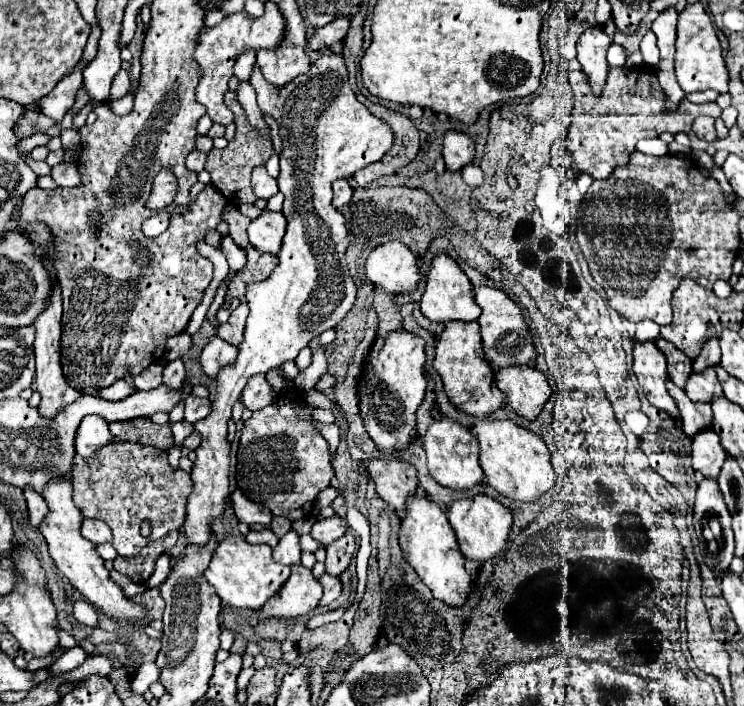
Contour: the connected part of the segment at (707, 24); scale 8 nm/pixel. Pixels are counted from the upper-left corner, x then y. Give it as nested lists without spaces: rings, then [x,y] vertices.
[[[688,4],[678,16],[678,38],[676,38],[676,56],[674,70],[680,88],[688,92],[696,90],[716,90],[718,94],[728,92],[728,68],[722,58],[722,48],[712,26],[710,16],[704,12],[702,4]]]

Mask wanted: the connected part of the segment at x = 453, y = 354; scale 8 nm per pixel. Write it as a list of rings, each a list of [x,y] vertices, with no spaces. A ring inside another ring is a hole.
[[[448,322],[446,324],[436,344],[434,368],[444,382],[444,392],[448,394],[454,408],[458,408],[460,412],[484,418],[496,412],[506,402],[504,394],[500,394],[498,386],[494,384],[494,370],[484,358],[478,322]]]

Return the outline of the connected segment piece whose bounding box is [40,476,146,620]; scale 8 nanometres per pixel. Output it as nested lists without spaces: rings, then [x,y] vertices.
[[[56,476],[44,486],[42,496],[48,504],[48,514],[40,522],[40,532],[48,542],[50,556],[56,564],[56,568],[70,580],[70,584],[96,608],[104,610],[110,618],[116,620],[140,620],[146,616],[146,610],[140,604],[134,604],[124,596],[124,592],[112,582],[108,570],[104,568],[104,560],[96,552],[96,544],[86,540],[80,534],[82,526],[82,514],[72,502],[72,478],[70,476]]]

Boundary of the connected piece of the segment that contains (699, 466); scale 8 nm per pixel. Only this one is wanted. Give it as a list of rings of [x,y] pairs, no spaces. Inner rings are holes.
[[[704,430],[692,438],[692,468],[704,478],[718,478],[726,452],[714,430]]]

